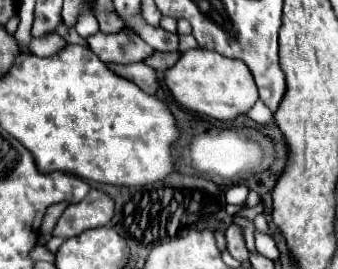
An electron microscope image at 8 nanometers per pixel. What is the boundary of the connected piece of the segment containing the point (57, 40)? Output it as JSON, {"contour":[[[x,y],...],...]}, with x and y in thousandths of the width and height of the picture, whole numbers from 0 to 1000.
{"contour":[[[151,123],[127,145],[92,145],[92,197],[104,204],[157,204],[198,175],[198,152],[175,123]]]}

